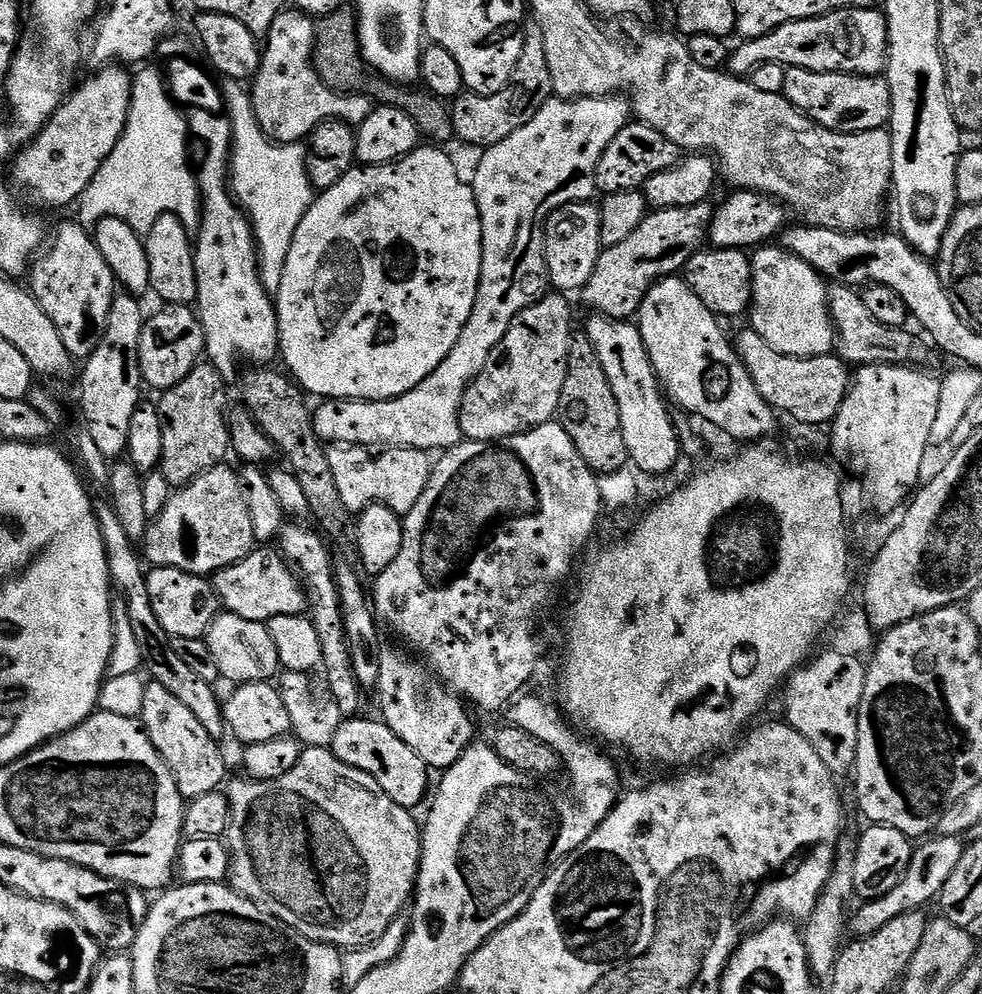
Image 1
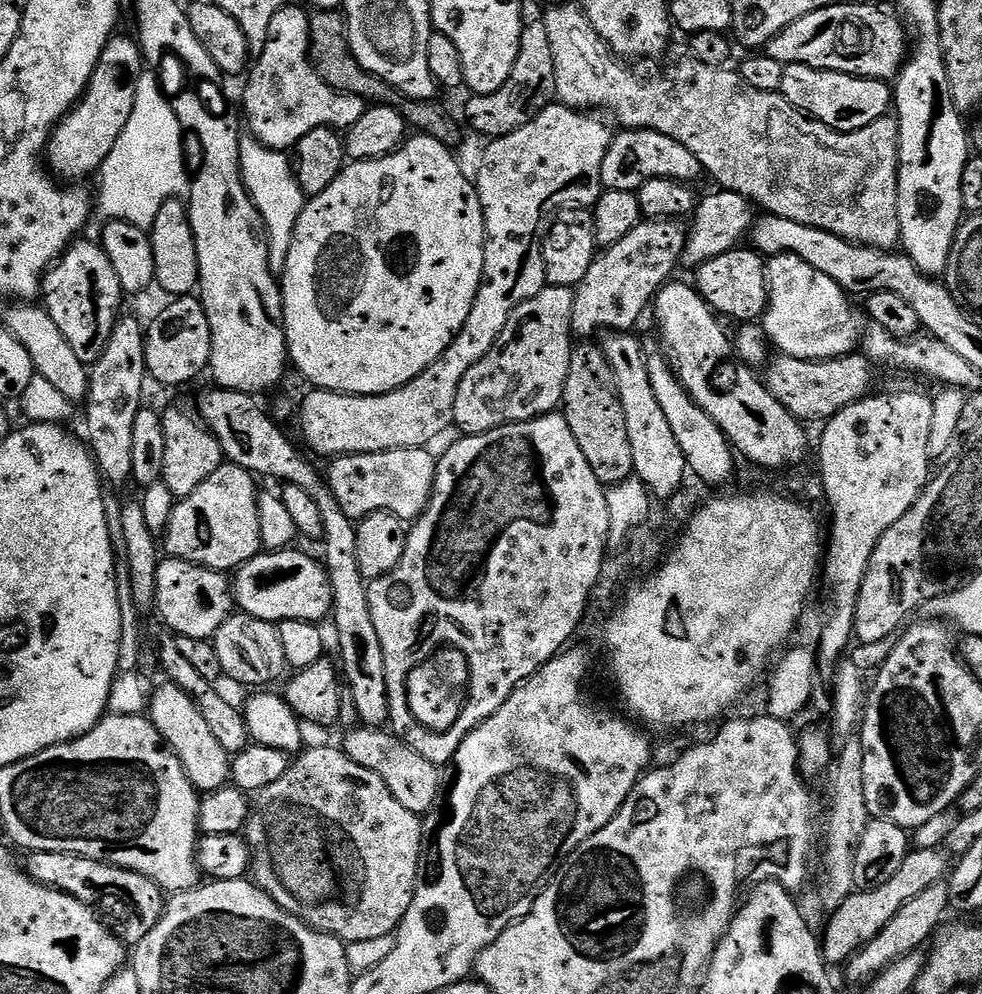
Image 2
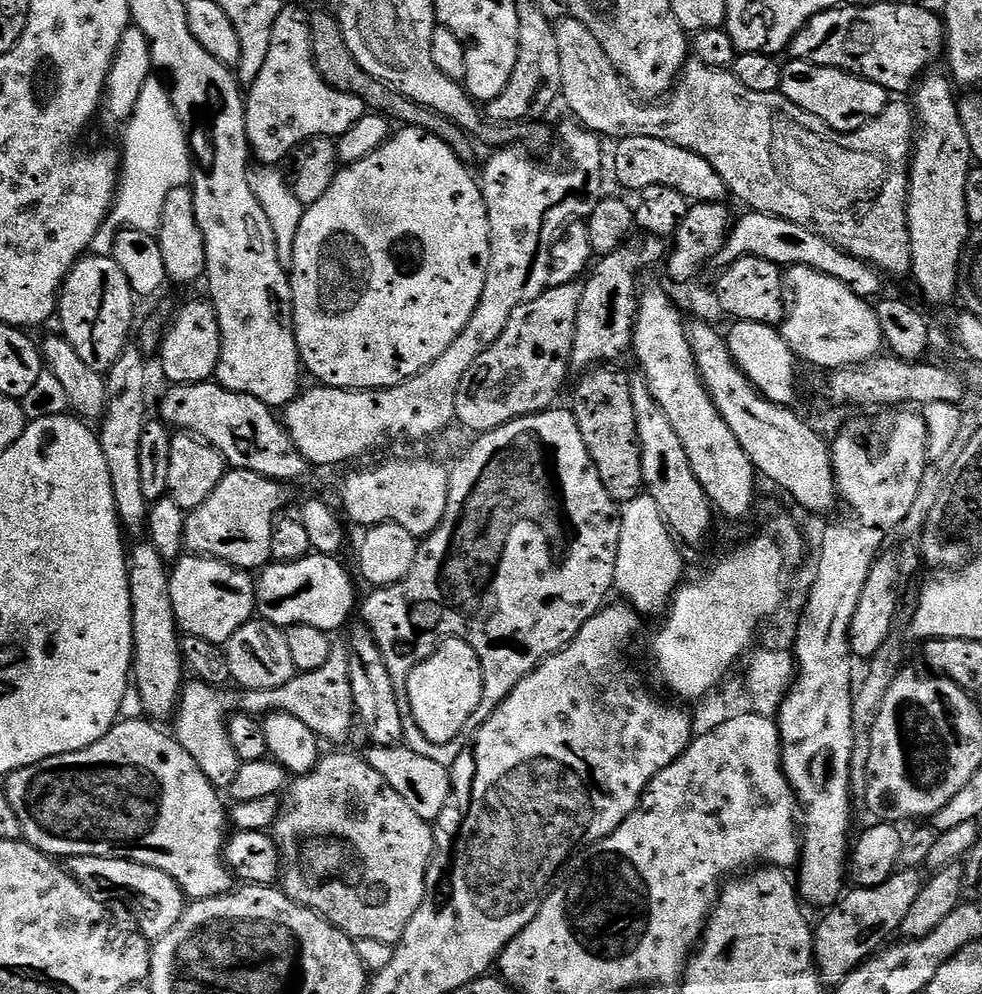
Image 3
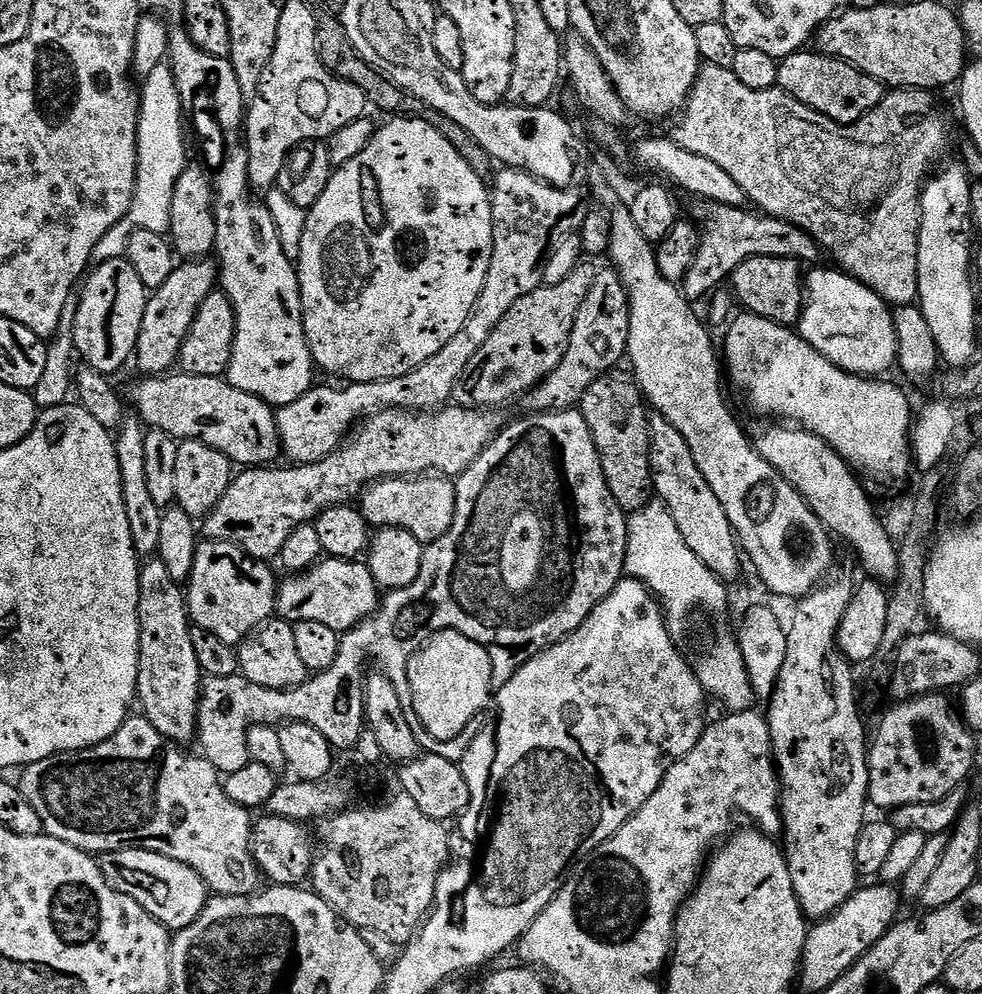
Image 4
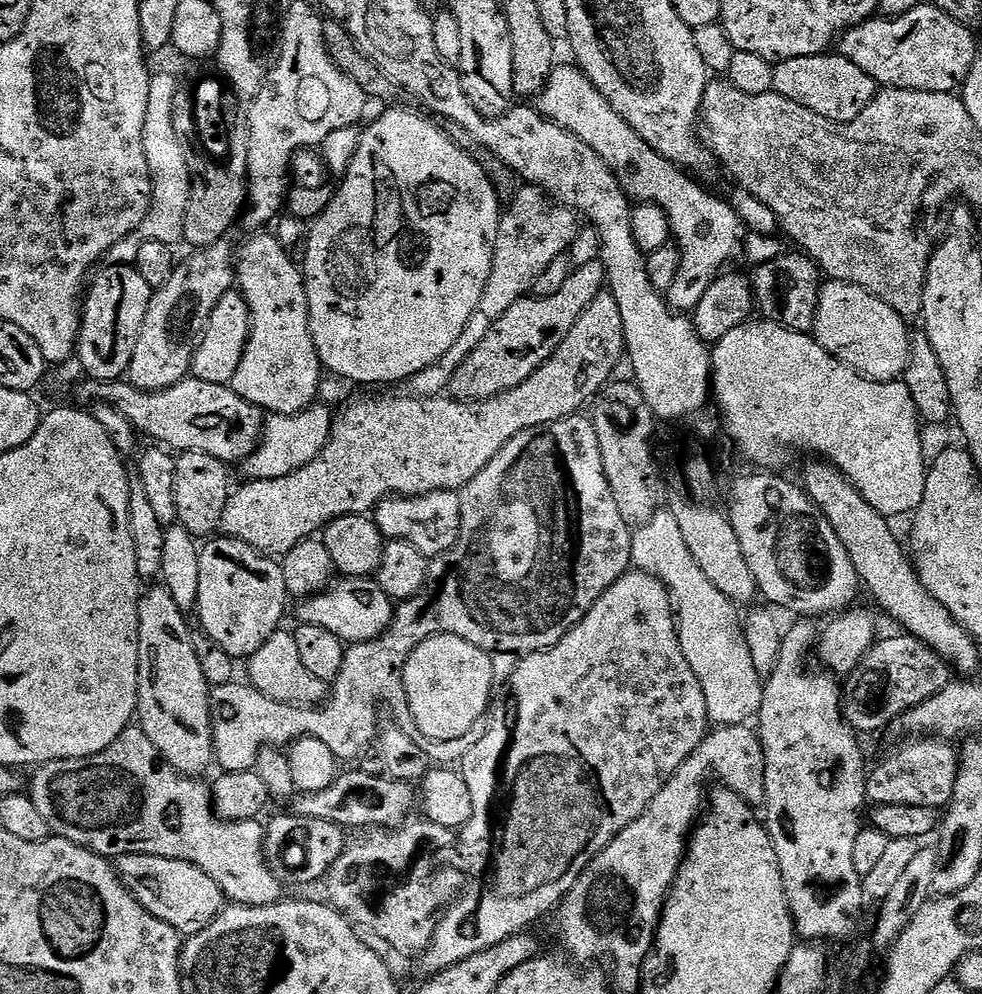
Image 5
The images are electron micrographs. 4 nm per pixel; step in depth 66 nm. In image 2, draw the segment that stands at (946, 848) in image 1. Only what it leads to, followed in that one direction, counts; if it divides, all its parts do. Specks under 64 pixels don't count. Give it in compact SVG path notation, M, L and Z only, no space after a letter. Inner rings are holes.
M940 848L912 850L902 862L902 870L898 870L898 874L894 874L894 878L890 878L886 886L853 891L842 902L842 906L838 906L838 910L827 917L828 925L824 928L824 936L822 932L822 955L825 961L829 965L847 965L860 949L878 938L878 934L882 934L886 922L890 922L890 918L894 918L894 914L898 914L898 910L902 910L902 906L906 906L910 898L918 898L922 890L941 883L949 868L950 856L947 851Z

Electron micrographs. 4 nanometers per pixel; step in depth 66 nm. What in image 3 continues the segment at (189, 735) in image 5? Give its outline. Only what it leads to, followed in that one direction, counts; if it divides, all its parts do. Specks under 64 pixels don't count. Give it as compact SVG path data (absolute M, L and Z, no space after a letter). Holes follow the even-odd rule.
M140 542L136 549L131 549L130 563L128 566L128 581L130 582L130 598L132 599L132 633L134 642L132 650L134 653L134 686L138 694L142 694L142 706L145 713L153 721L164 722L173 715L174 709L178 704L180 689L186 680L186 665L182 659L180 651L181 637L178 635L178 625L176 615L172 612L170 602L170 586L168 578L170 575L169 565L158 554L158 550L151 542Z

